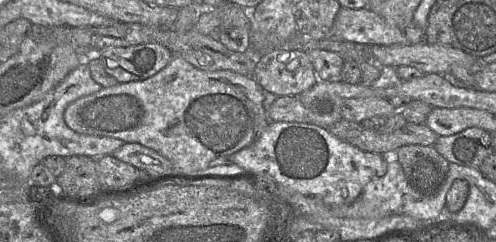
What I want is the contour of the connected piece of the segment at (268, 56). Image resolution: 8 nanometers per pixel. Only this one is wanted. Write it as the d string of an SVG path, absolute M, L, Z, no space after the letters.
M273 50L262 55L253 78L264 91L276 96L298 96L318 81L305 50Z

